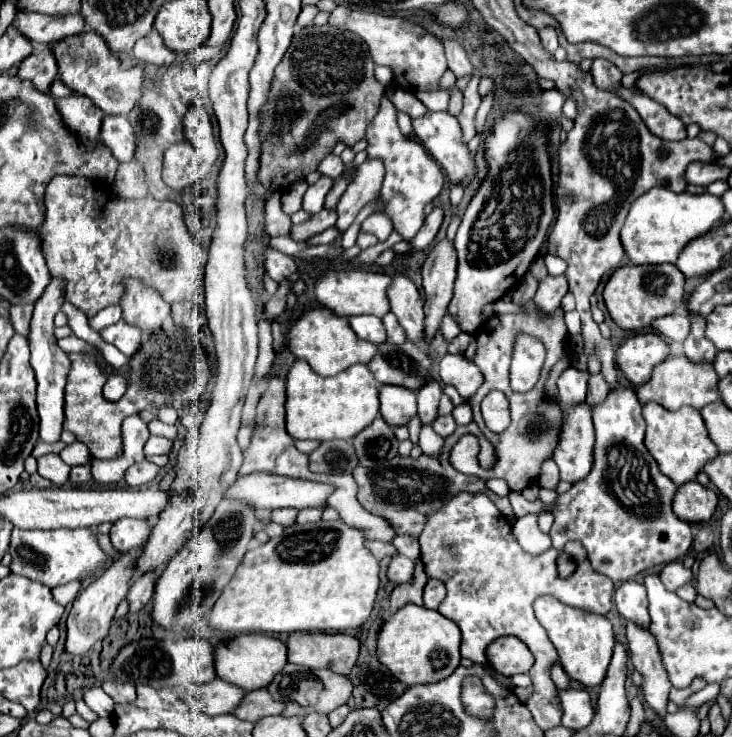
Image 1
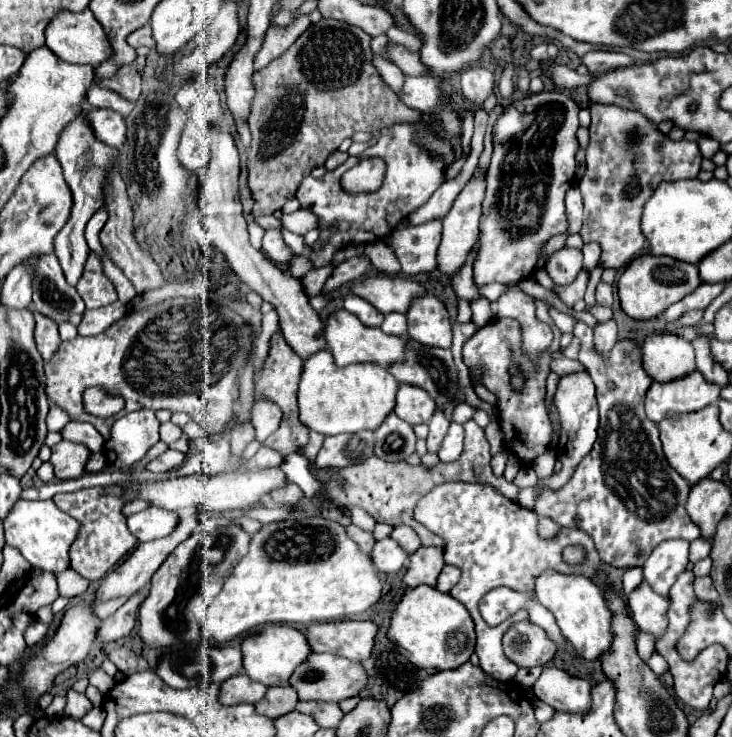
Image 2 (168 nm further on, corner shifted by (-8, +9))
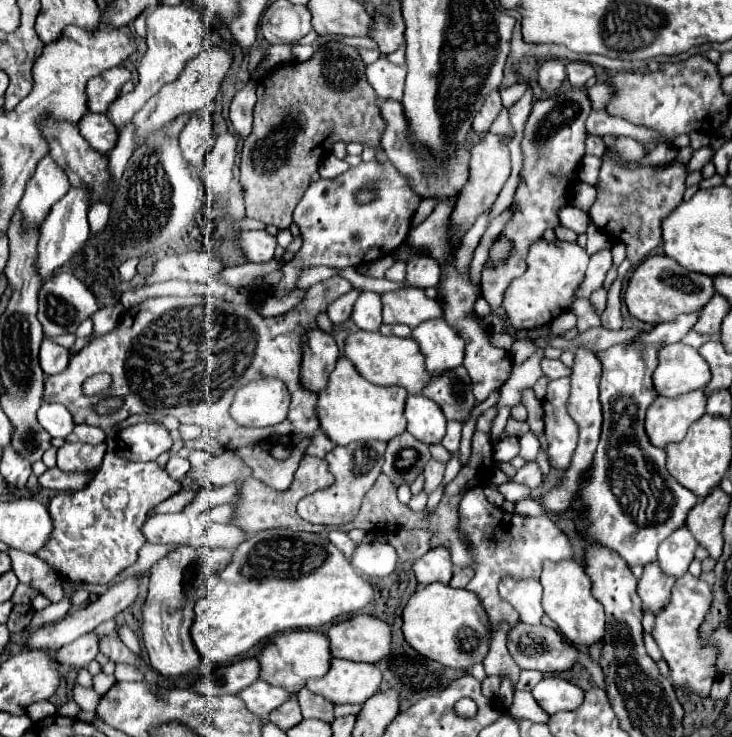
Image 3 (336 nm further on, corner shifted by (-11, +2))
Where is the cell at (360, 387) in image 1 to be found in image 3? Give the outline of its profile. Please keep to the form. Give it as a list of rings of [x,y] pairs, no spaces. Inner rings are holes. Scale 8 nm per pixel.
[[[339,358],[335,370],[329,374],[327,386],[317,394],[317,416],[321,430],[337,444],[345,446],[355,440],[391,440],[393,436],[401,434],[405,430],[405,408],[407,390],[399,386],[383,388],[377,384],[371,384],[359,376],[359,372],[353,368],[353,364],[347,358]]]

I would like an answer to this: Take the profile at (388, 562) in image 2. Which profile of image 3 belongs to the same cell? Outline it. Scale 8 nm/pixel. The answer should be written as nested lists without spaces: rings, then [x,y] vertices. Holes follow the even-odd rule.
[[[385,542],[359,544],[351,564],[359,574],[363,572],[365,576],[389,576],[397,568],[397,552]]]

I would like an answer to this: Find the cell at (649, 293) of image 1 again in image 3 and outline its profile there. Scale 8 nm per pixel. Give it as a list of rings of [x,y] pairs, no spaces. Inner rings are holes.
[[[649,256],[633,270],[625,290],[625,304],[633,318],[647,324],[661,324],[667,320],[675,320],[683,312],[685,314],[699,312],[709,302],[711,296],[713,296],[711,276],[689,272],[667,256]]]

